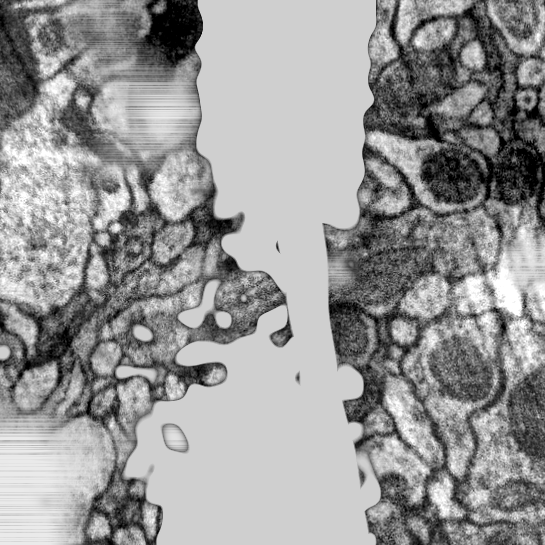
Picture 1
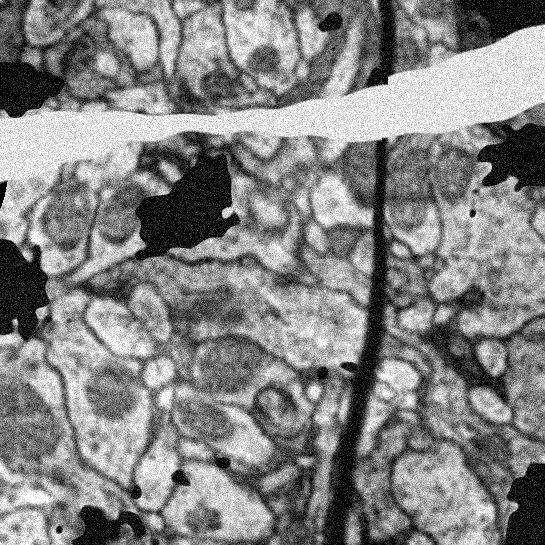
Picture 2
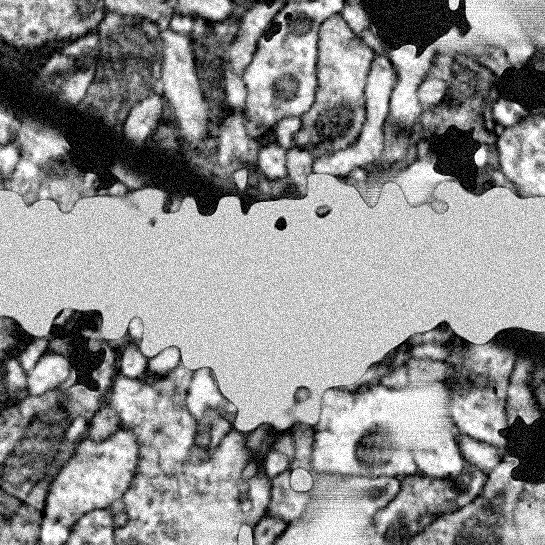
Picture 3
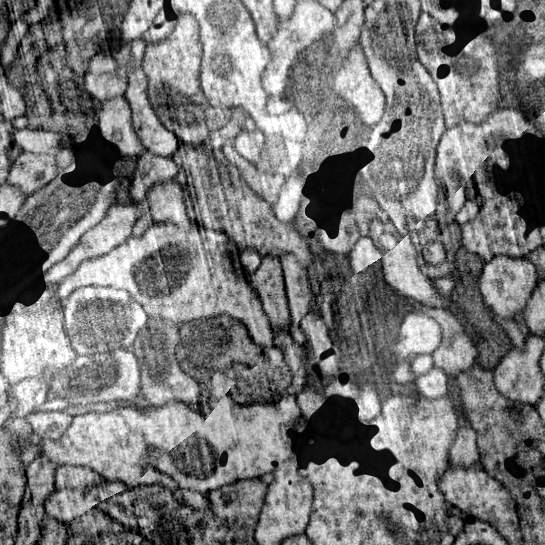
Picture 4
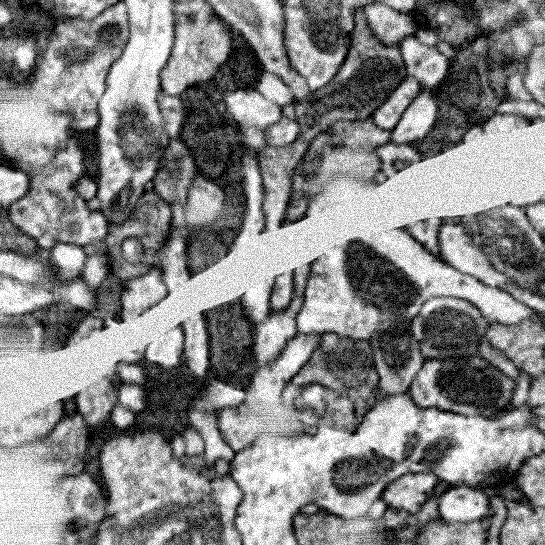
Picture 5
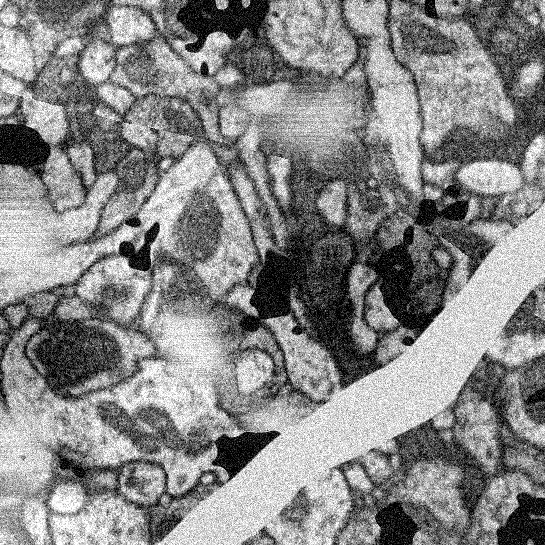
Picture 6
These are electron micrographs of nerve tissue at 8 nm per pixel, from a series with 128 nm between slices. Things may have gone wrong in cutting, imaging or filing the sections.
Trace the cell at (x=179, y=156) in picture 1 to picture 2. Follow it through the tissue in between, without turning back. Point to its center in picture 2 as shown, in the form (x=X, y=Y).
(x=335, y=204)

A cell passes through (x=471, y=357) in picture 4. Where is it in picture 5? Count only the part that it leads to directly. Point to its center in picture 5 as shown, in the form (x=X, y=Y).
(x=96, y=390)

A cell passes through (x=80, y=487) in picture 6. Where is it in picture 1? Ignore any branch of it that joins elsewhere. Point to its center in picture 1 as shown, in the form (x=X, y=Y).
(x=412, y=426)

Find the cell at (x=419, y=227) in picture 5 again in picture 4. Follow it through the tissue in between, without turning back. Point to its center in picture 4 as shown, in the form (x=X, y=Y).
(x=152, y=169)

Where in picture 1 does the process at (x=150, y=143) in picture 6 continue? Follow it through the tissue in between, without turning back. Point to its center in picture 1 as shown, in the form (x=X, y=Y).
(x=434, y=35)

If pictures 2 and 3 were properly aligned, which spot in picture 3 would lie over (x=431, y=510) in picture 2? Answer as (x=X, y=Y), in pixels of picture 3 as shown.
(x=103, y=480)

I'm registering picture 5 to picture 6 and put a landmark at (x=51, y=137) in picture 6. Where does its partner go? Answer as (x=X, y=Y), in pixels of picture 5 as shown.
(x=502, y=124)

